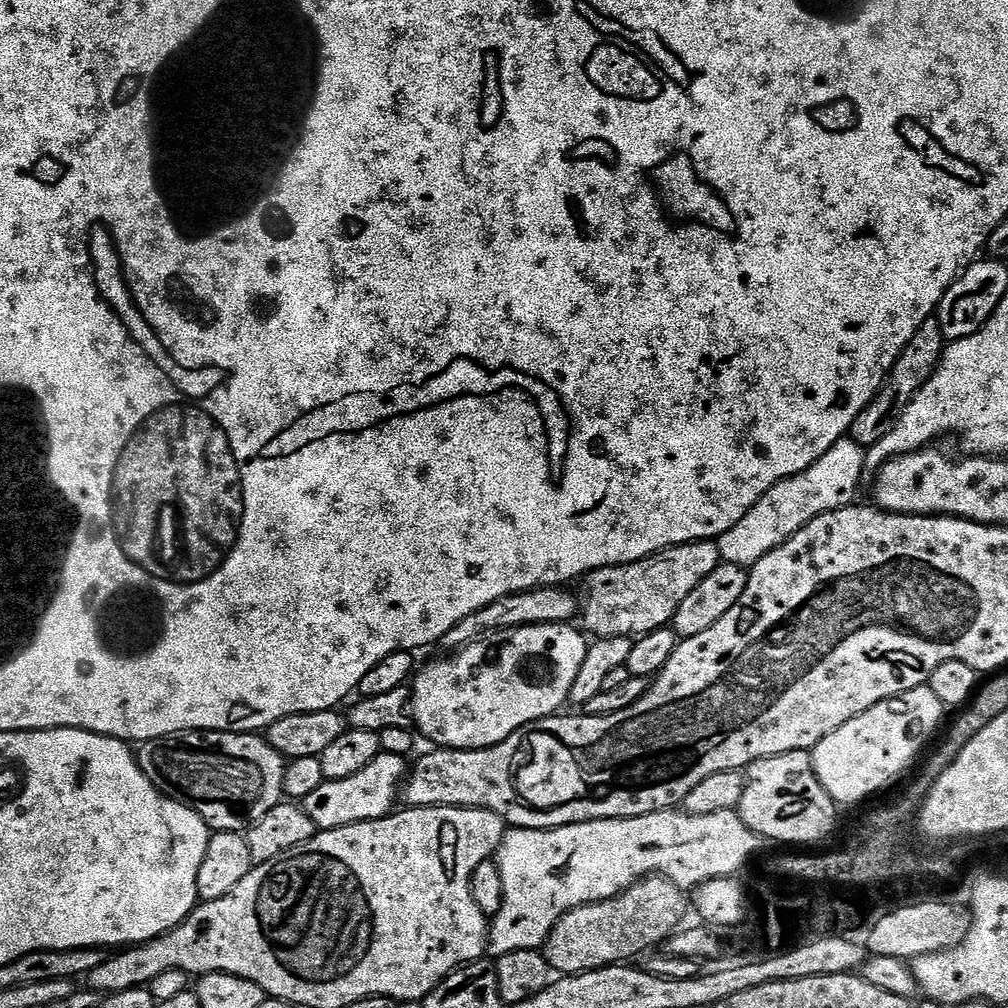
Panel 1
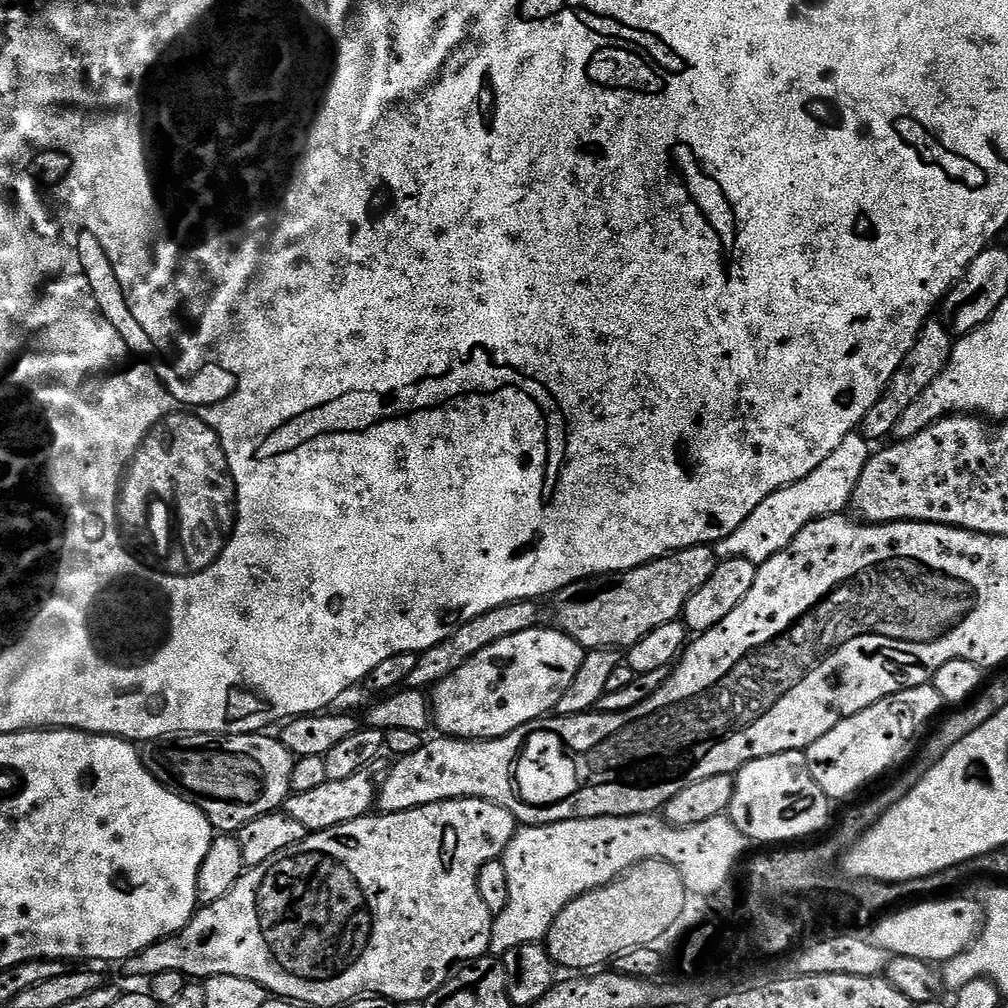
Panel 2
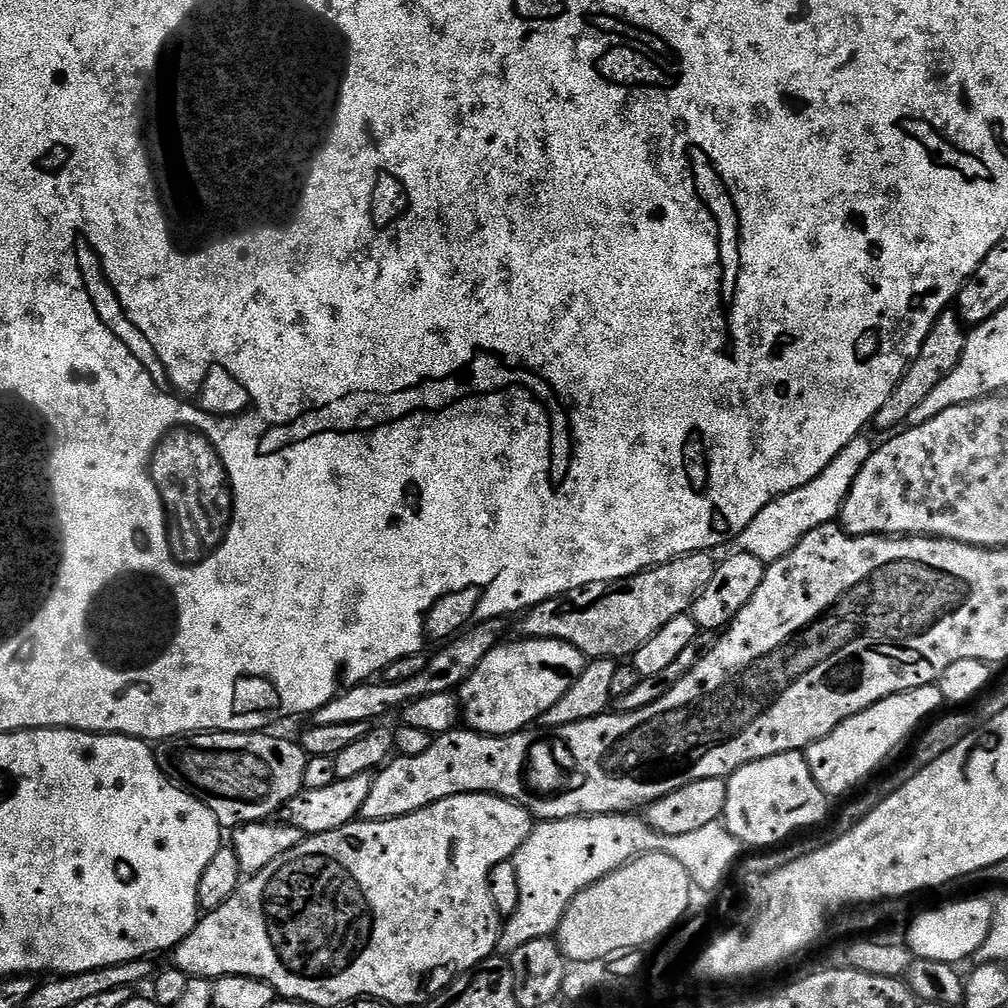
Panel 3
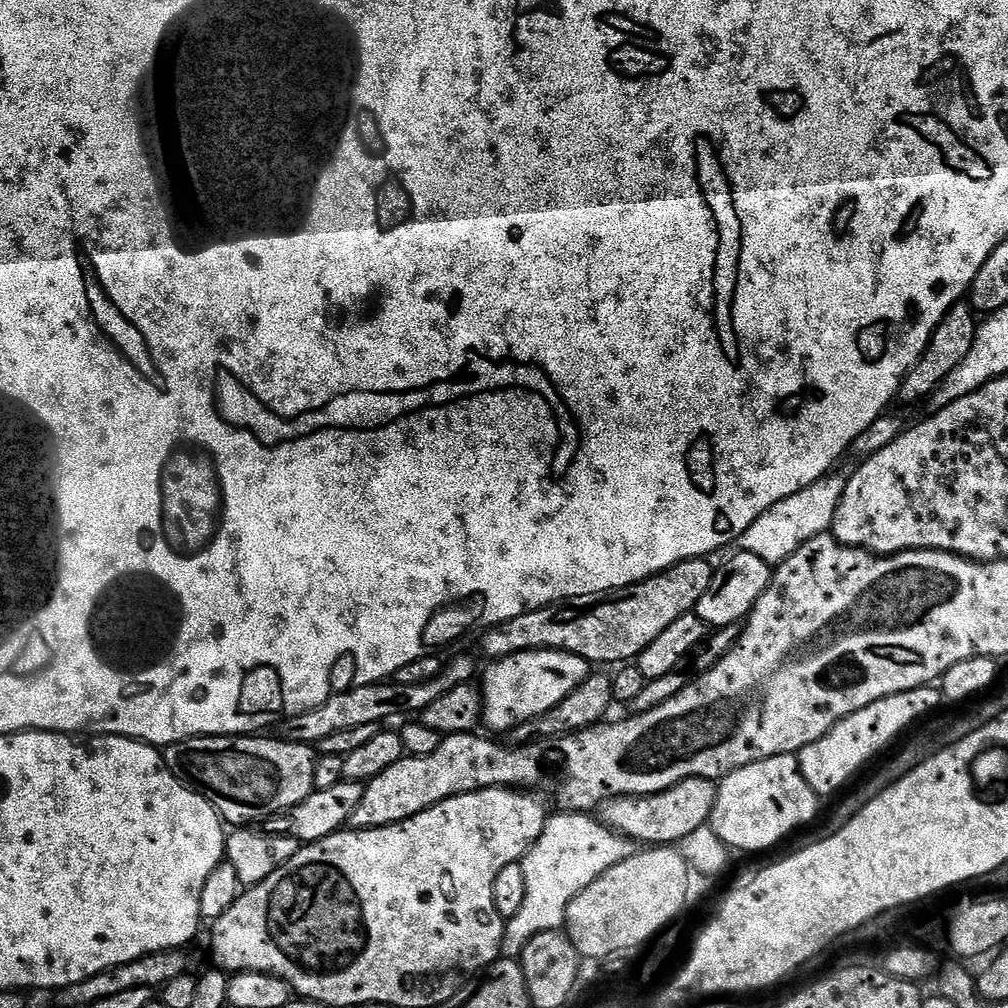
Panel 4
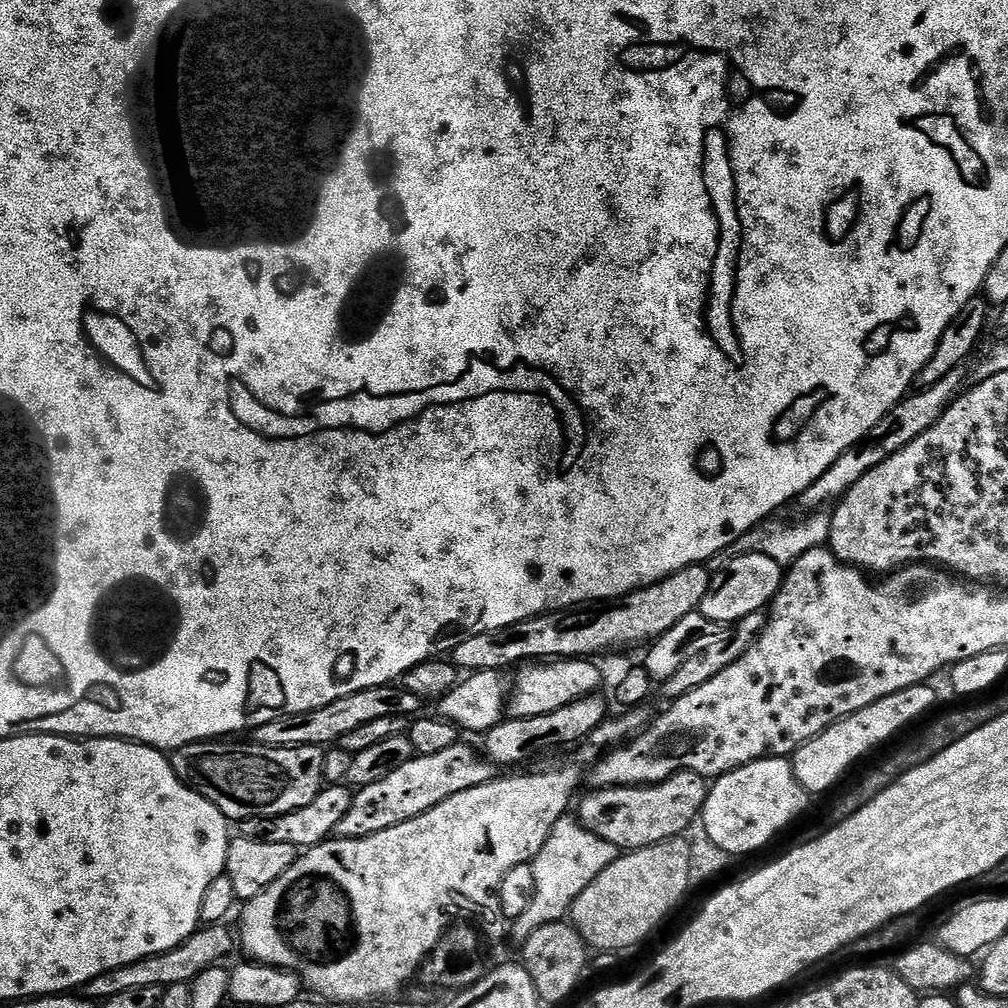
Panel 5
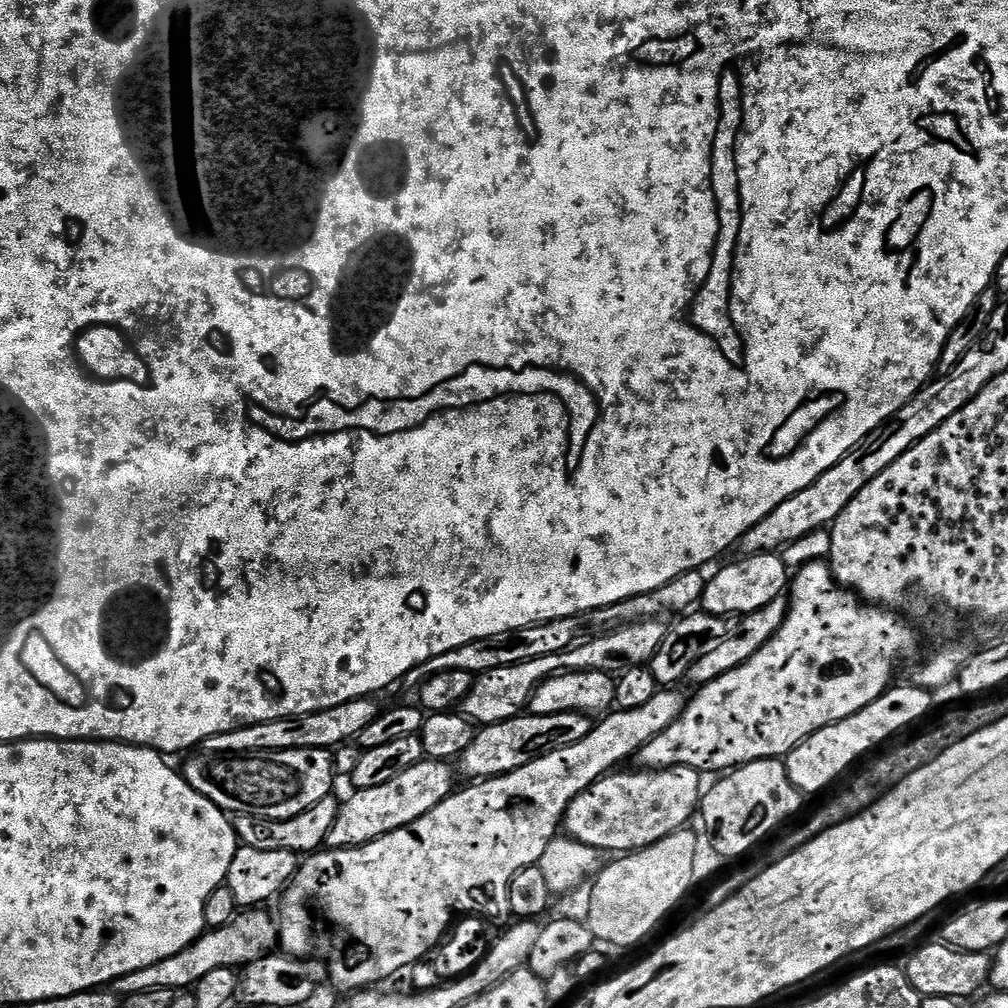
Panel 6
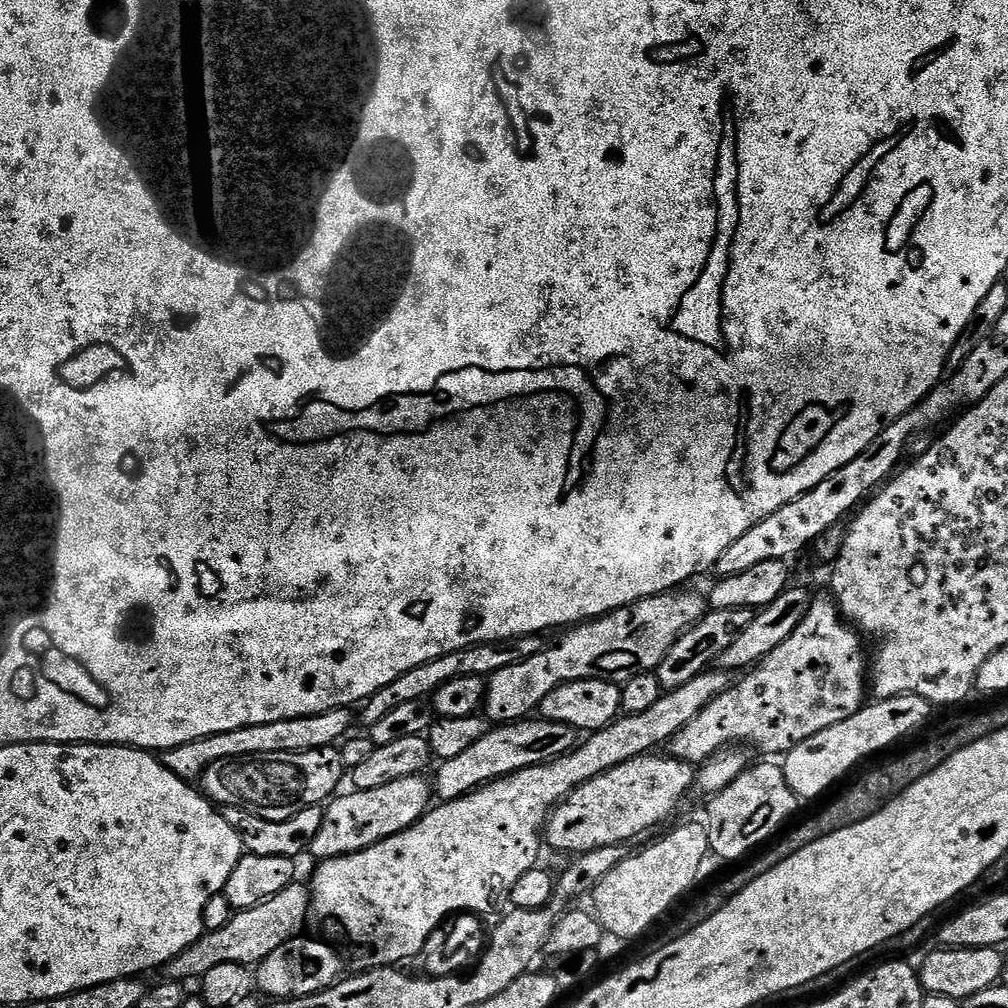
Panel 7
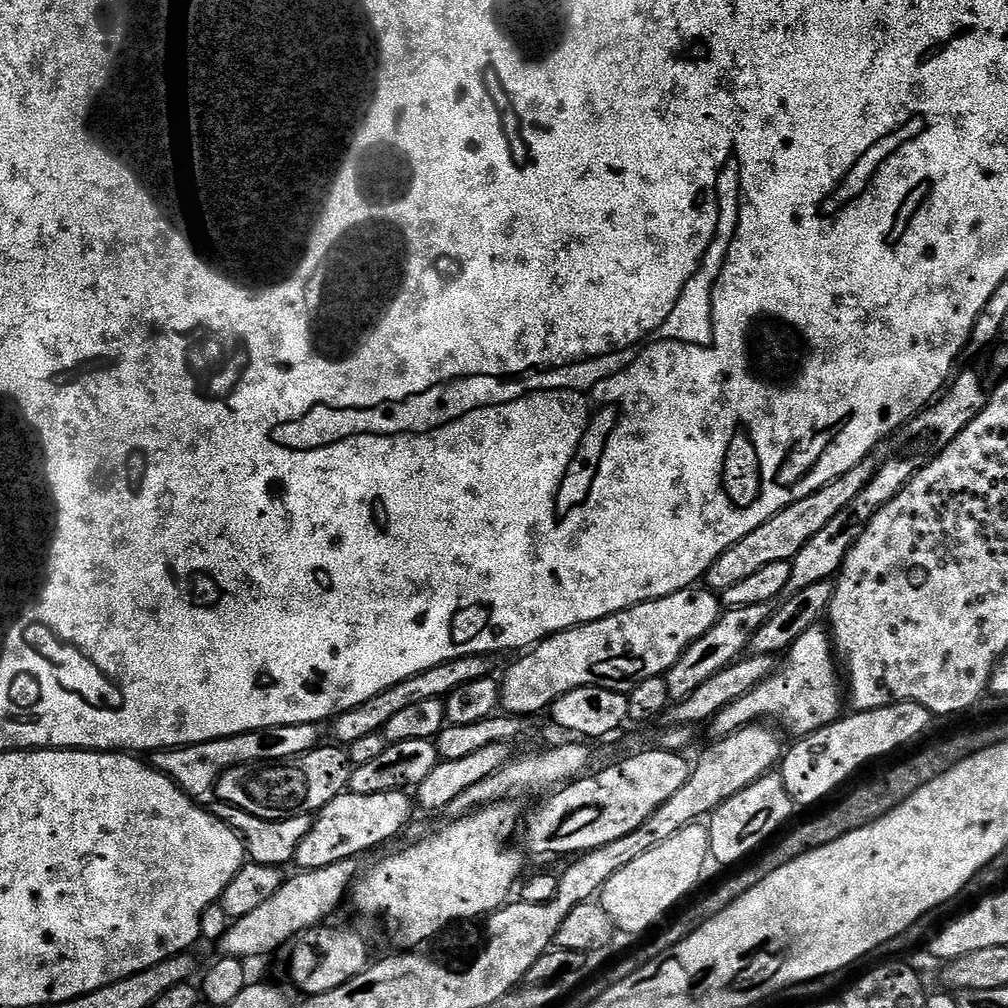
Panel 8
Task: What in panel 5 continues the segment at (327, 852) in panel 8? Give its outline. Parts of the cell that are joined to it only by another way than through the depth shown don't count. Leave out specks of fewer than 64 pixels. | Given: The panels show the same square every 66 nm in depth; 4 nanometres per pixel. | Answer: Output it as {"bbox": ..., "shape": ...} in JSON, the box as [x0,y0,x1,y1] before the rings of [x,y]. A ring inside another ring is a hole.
{"bbox":[335,742,494,840],"shape":[[[457,742],[450,746],[450,750],[441,750],[439,754],[415,755],[406,766],[382,778],[382,782],[373,782],[371,786],[359,789],[352,797],[350,810],[346,810],[342,822],[338,822],[335,835],[342,840],[373,836],[382,830],[390,830],[390,826],[418,818],[418,814],[446,802],[446,798],[454,794],[462,794],[462,790],[474,790],[474,786],[482,786],[494,779],[492,761],[464,743]]]}

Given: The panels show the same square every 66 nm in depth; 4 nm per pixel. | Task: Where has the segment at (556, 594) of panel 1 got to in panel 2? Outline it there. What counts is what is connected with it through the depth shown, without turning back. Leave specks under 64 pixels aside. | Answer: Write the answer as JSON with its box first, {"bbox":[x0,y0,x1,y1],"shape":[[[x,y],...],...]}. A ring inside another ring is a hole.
{"bbox":[407,600,541,690],"shape":[[[519,600],[498,606],[481,616],[465,619],[460,629],[453,631],[438,646],[430,646],[430,650],[419,653],[414,666],[414,674],[410,674],[407,687],[419,688],[421,690],[431,689],[439,680],[454,674],[462,662],[474,658],[478,650],[490,646],[490,642],[499,642],[501,638],[510,638],[510,634],[518,634],[522,630],[530,630],[541,623],[541,605],[534,600]]]}

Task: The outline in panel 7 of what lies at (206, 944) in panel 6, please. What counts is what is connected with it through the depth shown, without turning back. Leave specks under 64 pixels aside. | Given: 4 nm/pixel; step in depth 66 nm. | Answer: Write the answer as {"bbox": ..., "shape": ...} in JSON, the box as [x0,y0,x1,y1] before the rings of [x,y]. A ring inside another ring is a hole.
{"bbox":[163,882,310,982],"shape":[[[293,882],[289,888],[282,890],[282,894],[270,898],[264,904],[237,911],[232,920],[222,926],[222,930],[205,931],[203,936],[197,938],[186,950],[182,950],[182,954],[164,965],[163,975],[168,975],[165,977],[172,982],[196,982],[208,971],[214,970],[214,966],[222,966],[226,962],[255,966],[274,954],[278,946],[299,933],[296,931],[303,926],[304,919],[309,919],[310,888],[307,883],[300,883]]]}

